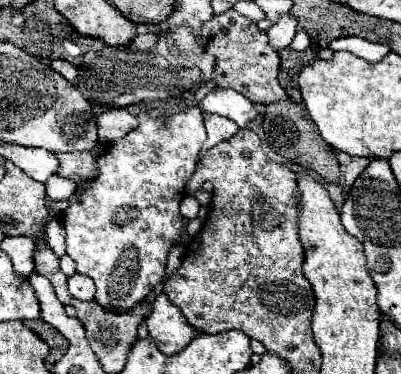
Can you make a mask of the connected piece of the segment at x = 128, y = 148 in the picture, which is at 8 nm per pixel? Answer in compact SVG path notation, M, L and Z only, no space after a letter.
M192 107L188 109L186 113L176 113L176 115L168 115L166 117L166 125L160 123L160 119L153 119L148 113L140 113L138 115L138 127L132 129L128 135L124 135L122 139L110 143L110 147L106 149L106 153L102 153L98 157L98 177L92 179L88 183L86 189L80 191L78 195L78 201L68 205L62 213L64 217L64 227L66 227L66 253L76 261L76 271L80 275L86 275L90 279L96 281L96 303L98 305L104 305L108 307L108 311L114 311L114 313L128 313L134 305L142 303L146 299L146 295L166 279L166 257L168 257L168 251L174 247L175 244L186 244L189 240L189 236L185 233L186 226L183 223L180 215L179 206L181 200L185 196L185 186L188 183L188 179L194 175L194 167L196 167L196 161L198 161L198 153L202 148L202 143L206 141L206 129L204 129L204 121L202 121L202 115L198 111L198 107Z

